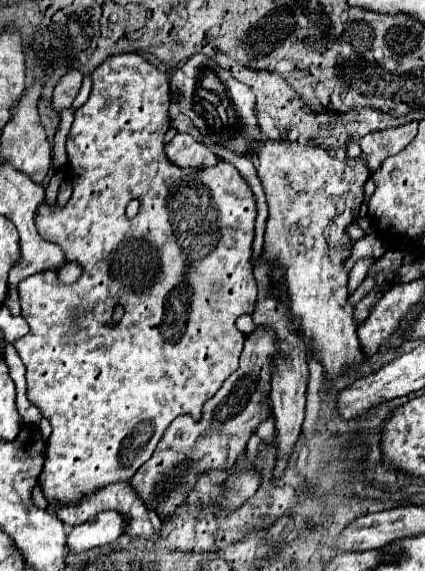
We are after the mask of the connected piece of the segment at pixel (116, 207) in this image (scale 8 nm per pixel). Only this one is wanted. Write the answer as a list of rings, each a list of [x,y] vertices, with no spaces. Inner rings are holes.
[[[116,53],[108,55],[104,63],[94,69],[94,87],[86,105],[74,111],[74,123],[66,137],[66,153],[70,165],[70,179],[74,181],[74,193],[64,207],[56,204],[54,209],[42,205],[36,216],[36,225],[44,239],[54,241],[62,247],[66,261],[78,261],[82,265],[82,277],[72,285],[62,285],[56,277],[56,271],[42,271],[34,277],[24,279],[18,285],[22,317],[30,325],[30,333],[18,339],[16,351],[26,365],[26,381],[28,381],[28,399],[42,411],[52,423],[52,435],[48,439],[46,463],[40,477],[42,493],[48,499],[48,513],[56,515],[60,507],[74,507],[80,505],[86,497],[94,495],[98,489],[104,489],[112,483],[126,483],[132,475],[144,465],[162,437],[164,429],[182,413],[190,413],[194,417],[200,415],[202,405],[216,395],[222,387],[224,379],[228,379],[238,369],[238,357],[242,353],[244,333],[236,329],[236,319],[244,313],[252,313],[256,303],[256,283],[250,269],[250,255],[252,255],[252,239],[254,239],[254,217],[256,217],[256,201],[244,177],[238,169],[226,161],[218,163],[210,169],[180,169],[168,161],[164,153],[164,135],[170,129],[168,117],[168,79],[156,65],[146,61],[142,53]],[[108,193],[122,193],[124,197],[110,197]],[[130,199],[140,199],[140,211],[136,219],[126,219],[126,205]],[[114,305],[124,307],[124,317],[112,323],[112,309]]]

